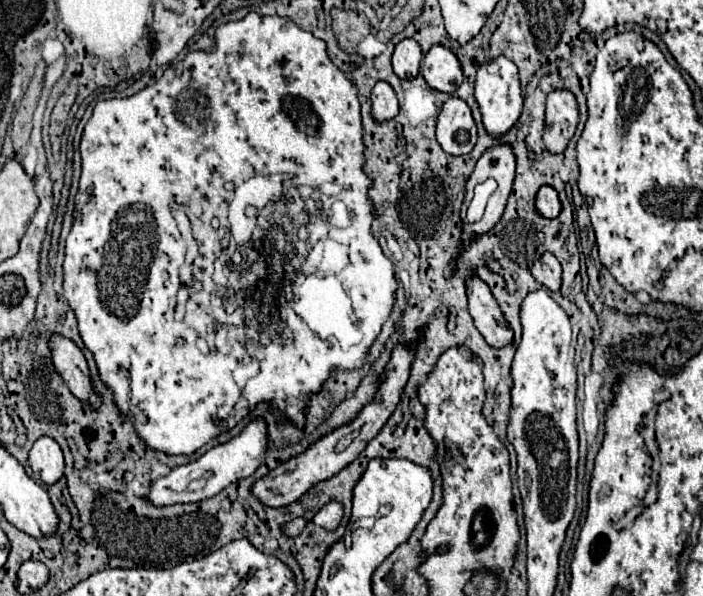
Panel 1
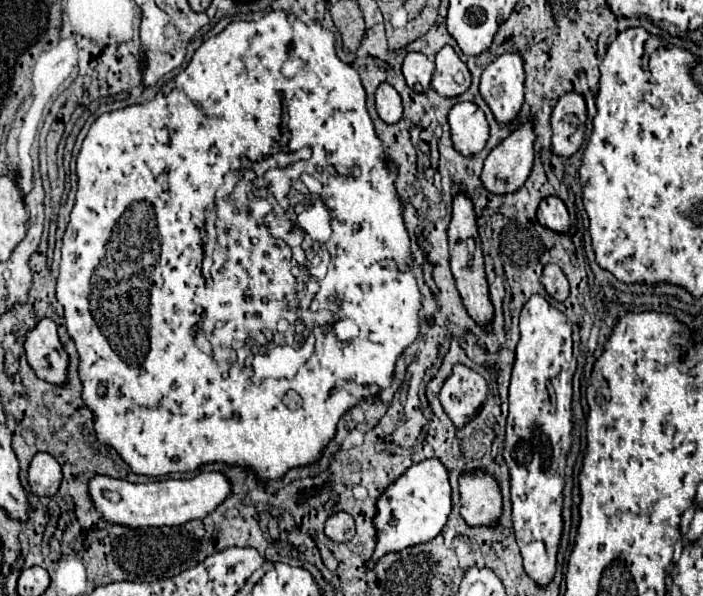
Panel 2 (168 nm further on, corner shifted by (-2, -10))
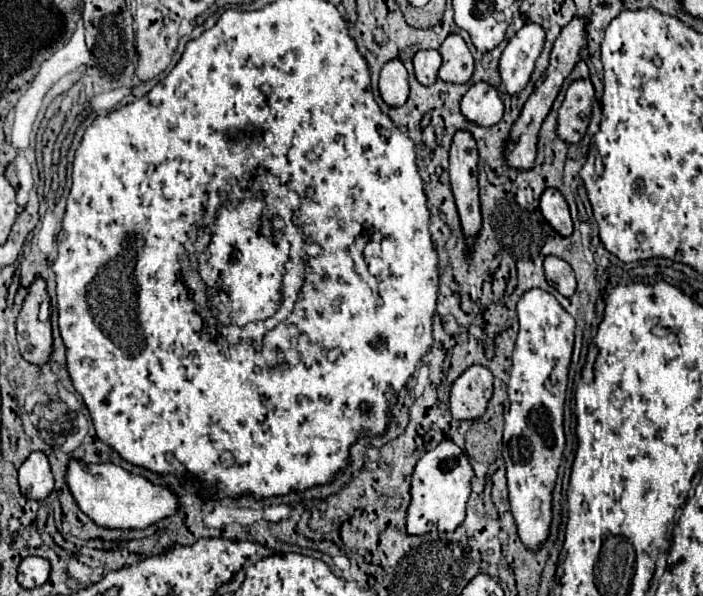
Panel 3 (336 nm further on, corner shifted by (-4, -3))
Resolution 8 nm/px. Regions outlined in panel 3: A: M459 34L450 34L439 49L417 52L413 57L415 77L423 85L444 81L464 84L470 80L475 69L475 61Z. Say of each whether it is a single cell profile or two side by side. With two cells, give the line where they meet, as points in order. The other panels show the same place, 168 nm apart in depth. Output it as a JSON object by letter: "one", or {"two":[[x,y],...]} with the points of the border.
{"A":{"two":[[438,49],[437,52],[441,58],[437,71],[438,79]]}}

